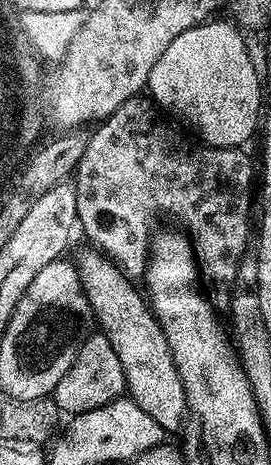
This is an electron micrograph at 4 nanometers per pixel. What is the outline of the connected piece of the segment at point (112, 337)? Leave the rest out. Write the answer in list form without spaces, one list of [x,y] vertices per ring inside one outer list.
[[[89,249],[76,260],[78,281],[84,303],[90,306],[96,322],[102,326],[106,339],[110,342],[113,358],[120,368],[125,390],[129,398],[152,418],[161,420],[162,410],[173,399],[181,400],[182,382],[171,361],[166,338],[157,324],[153,323],[149,310],[144,308],[143,298],[134,292],[129,278],[111,260],[97,250]]]

